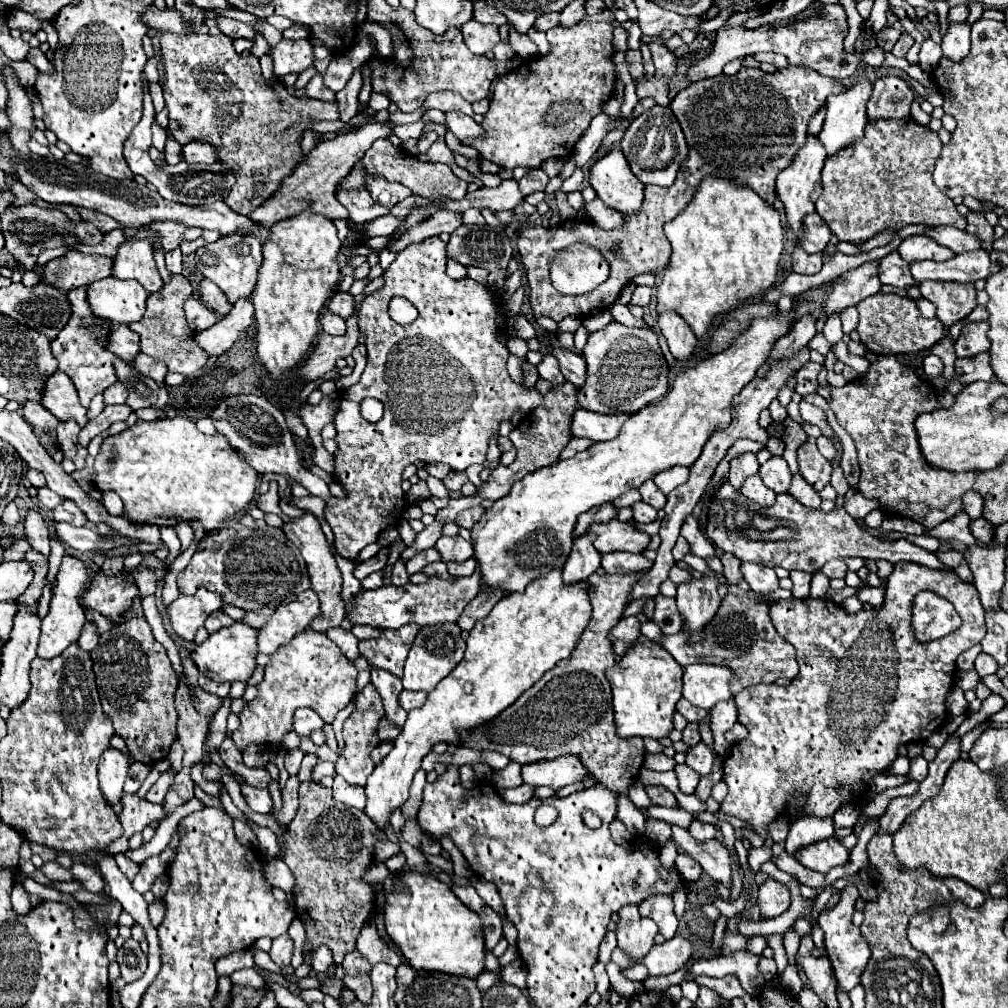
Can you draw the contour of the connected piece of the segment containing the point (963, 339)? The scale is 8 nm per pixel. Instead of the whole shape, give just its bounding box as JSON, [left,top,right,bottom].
[955,323,991,357]

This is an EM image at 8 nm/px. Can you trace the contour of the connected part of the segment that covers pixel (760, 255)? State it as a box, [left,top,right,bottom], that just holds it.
[657,177,783,339]

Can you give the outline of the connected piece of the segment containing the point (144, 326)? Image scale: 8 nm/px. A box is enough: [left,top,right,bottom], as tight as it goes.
[129,275,209,375]

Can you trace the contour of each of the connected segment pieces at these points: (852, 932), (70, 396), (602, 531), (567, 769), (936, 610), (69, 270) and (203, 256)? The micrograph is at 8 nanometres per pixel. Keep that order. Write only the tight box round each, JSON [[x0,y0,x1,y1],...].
[[819,883,871,991],[43,371,89,427],[585,519,649,553],[521,755,587,789],[911,591,961,643],[43,251,111,291],[195,235,263,303]]

